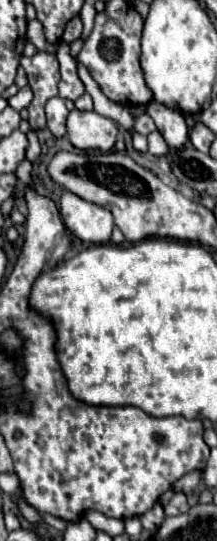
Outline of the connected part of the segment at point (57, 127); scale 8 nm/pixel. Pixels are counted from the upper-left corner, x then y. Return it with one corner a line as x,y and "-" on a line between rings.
53,97
47,103
45,113
47,113
47,127
49,127
49,131
55,137
63,137
65,135
65,121
67,121
67,115
69,115
63,99
61,97

